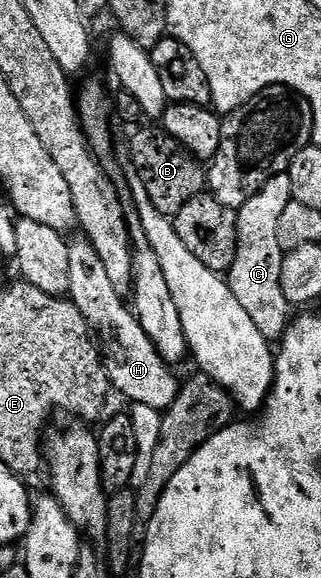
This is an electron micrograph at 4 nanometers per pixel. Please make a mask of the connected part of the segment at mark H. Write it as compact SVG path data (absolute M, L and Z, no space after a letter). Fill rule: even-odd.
M82 235L73 236L67 242L69 253L69 300L81 311L88 326L97 334L101 346L103 364L107 366L107 380L119 393L128 397L128 402L153 407L160 411L175 402L181 388L180 378L175 378L172 366L164 361L155 350L155 344L135 318L134 312L125 302L124 294L113 287L109 275L105 272L105 263L101 263L101 255Z

